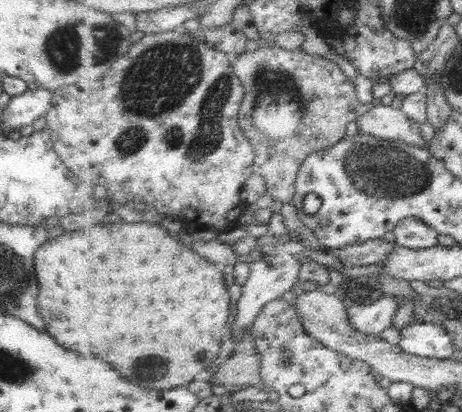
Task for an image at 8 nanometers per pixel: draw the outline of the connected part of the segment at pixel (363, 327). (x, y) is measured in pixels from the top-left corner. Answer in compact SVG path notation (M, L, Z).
M380 295L379 299L369 305L351 305L346 311L350 323L365 334L378 335L379 332L391 328L393 314L405 300L398 296Z

